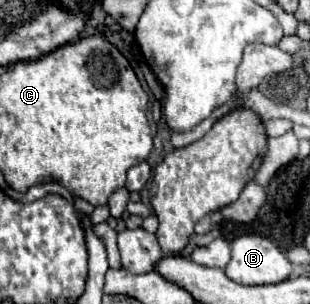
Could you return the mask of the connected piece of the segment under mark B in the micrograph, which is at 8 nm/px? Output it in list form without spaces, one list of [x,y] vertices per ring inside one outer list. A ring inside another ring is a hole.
[[[247,234],[239,236],[231,242],[231,262],[225,268],[225,274],[239,284],[279,284],[291,278],[293,264],[287,260],[287,256],[267,238]]]

